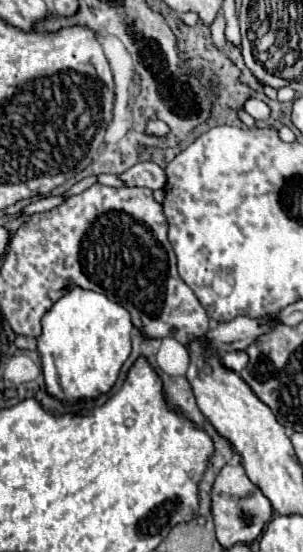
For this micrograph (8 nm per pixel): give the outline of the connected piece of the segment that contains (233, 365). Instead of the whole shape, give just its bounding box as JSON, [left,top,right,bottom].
[221,352,247,374]

